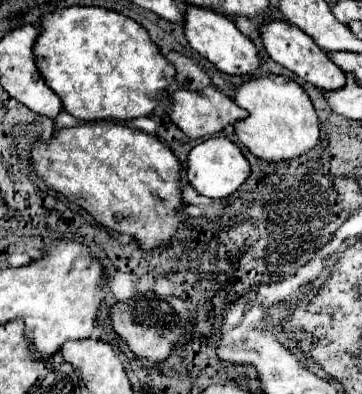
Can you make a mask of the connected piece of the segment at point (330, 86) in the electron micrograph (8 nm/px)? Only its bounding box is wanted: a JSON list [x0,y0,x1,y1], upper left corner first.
[260,20,346,90]

